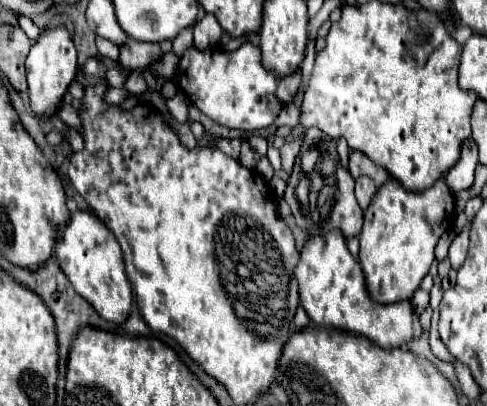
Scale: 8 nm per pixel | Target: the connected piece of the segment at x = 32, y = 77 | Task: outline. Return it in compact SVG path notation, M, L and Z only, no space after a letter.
M53 26L43 30L43 34L33 44L27 56L27 82L29 82L29 96L31 96L31 110L37 116L51 116L59 106L67 86L75 78L77 72L77 50L71 40L71 34L65 26Z

